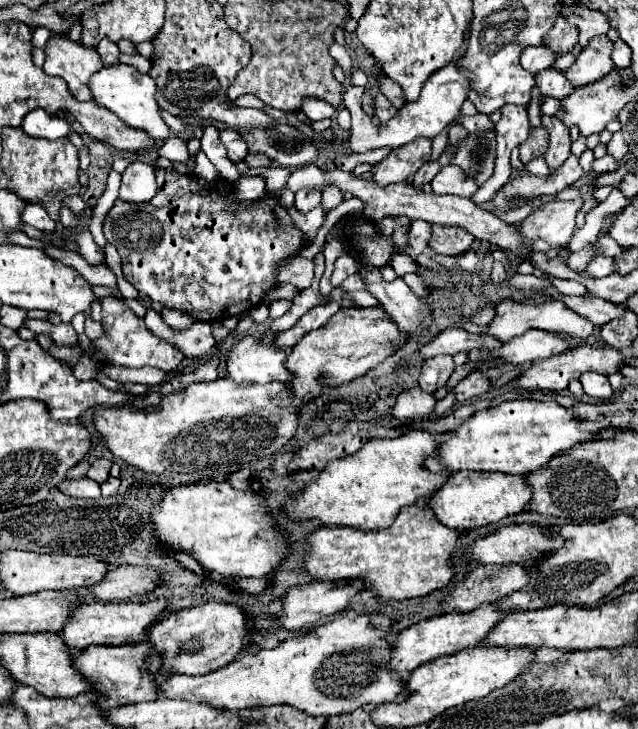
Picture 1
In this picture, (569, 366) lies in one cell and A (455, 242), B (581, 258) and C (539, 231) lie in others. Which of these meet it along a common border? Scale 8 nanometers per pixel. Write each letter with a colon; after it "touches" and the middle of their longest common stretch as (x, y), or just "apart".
A: apart
B: apart
C: apart

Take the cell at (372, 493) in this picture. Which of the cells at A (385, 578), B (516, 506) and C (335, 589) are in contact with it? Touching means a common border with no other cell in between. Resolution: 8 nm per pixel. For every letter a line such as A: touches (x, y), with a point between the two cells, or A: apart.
A: touches (378, 528)
B: touches (441, 487)
C: apart

